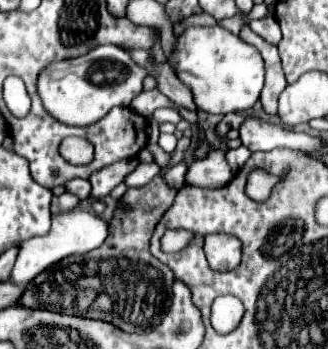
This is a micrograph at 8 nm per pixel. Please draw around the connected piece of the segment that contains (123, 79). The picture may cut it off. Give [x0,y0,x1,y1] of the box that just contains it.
[37,45,145,127]

